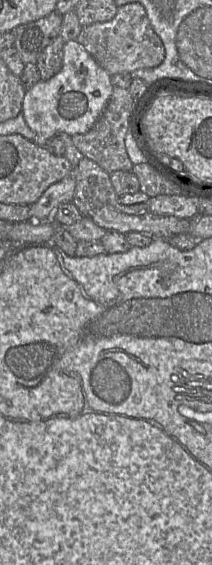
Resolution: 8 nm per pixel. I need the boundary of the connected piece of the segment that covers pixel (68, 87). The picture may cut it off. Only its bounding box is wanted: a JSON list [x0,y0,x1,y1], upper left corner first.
[22,40,113,145]

